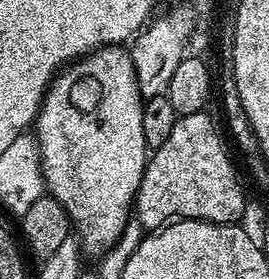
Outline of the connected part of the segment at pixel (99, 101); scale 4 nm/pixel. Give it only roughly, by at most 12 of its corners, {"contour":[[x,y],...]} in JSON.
{"contour":[[130,49],[63,67],[33,123],[82,253],[132,221],[149,151]]}

